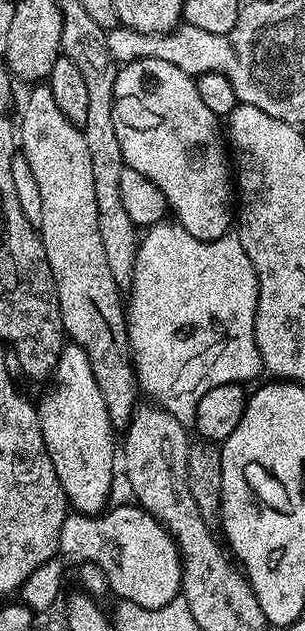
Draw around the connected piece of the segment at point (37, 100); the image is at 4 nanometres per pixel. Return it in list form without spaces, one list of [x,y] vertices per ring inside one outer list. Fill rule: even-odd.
[[[35,84],[28,90],[31,91],[28,92],[27,103],[23,106],[23,119],[17,122],[17,142],[21,147],[21,157],[29,164],[29,172],[33,172],[37,188],[41,192],[41,220],[37,223],[37,229],[43,239],[49,268],[53,272],[63,332],[74,345],[85,348],[85,356],[89,356],[89,368],[93,368],[93,380],[97,380],[101,400],[105,400],[105,412],[109,412],[111,429],[122,432],[135,415],[141,391],[135,377],[131,342],[127,338],[125,298],[121,287],[115,282],[113,272],[109,272],[109,260],[105,260],[105,244],[101,244],[101,228],[97,228],[97,196],[93,189],[93,164],[89,160],[89,144],[85,144],[82,129],[74,126],[61,113],[61,108],[57,100],[53,100],[53,92],[47,85]]]

